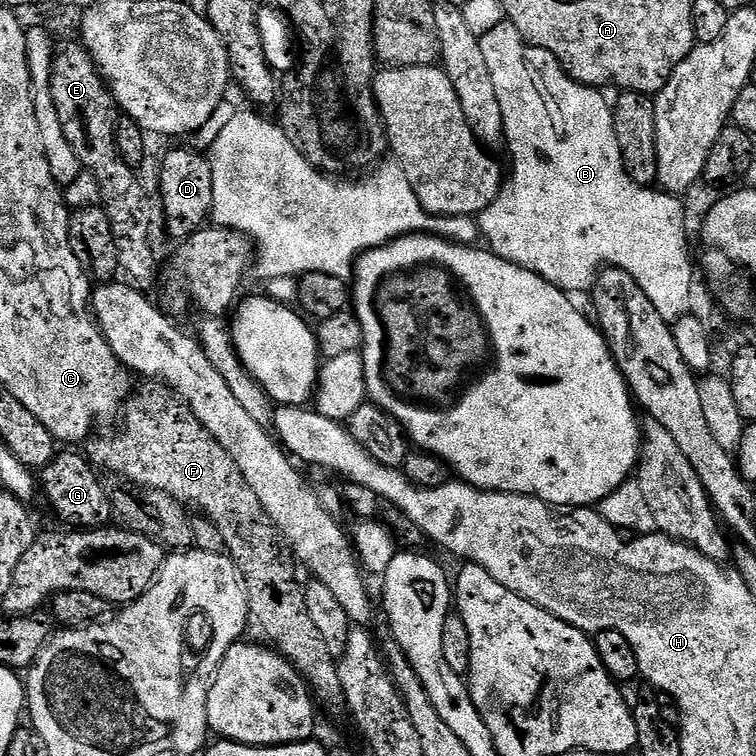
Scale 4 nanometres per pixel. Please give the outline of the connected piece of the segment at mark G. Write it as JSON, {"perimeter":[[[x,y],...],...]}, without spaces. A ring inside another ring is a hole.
{"perimeter":[[[60,450],[57,451],[56,457],[50,461],[48,465],[39,473],[38,484],[44,492],[48,495],[48,500],[52,503],[52,508],[65,520],[65,525],[79,526],[84,530],[91,530],[94,528],[103,528],[111,525],[114,520],[114,513],[112,510],[112,498],[109,489],[104,489],[104,484],[99,480],[97,469],[88,463],[87,455],[76,453],[76,450]]]}

